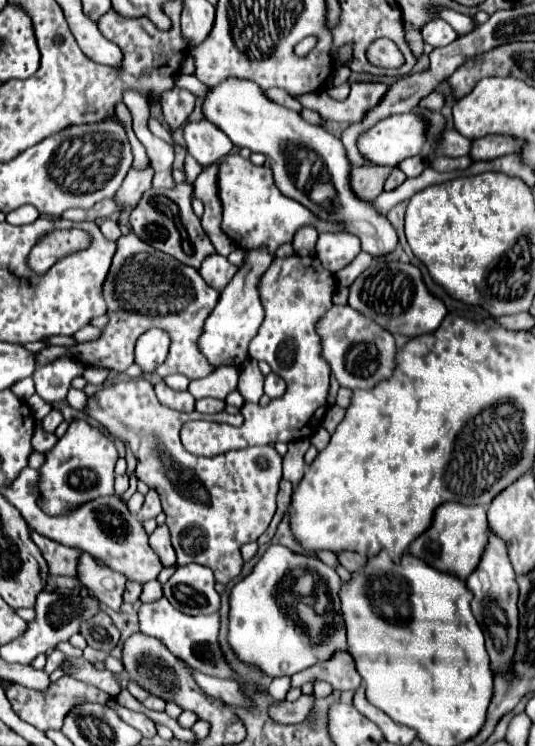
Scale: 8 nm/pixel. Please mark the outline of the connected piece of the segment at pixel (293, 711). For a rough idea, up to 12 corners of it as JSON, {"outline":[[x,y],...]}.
{"outline":[[314,695],[270,705],[268,713],[280,723],[301,723]]}

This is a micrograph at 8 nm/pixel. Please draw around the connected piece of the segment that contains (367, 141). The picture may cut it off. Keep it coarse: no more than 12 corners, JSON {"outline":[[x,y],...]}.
{"outline":[[390,115],[360,135],[376,165],[396,167],[426,147],[428,121]]}

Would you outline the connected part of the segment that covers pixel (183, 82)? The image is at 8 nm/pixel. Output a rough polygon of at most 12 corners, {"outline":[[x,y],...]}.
{"outline":[[174,75],[174,85],[192,91],[196,97],[206,91],[194,75]]}

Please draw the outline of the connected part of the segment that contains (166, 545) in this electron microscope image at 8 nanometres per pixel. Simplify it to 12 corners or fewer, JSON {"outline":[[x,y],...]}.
{"outline":[[158,525],[150,535],[150,547],[164,567],[176,563],[168,525]]}

